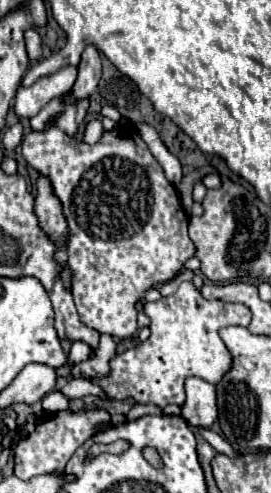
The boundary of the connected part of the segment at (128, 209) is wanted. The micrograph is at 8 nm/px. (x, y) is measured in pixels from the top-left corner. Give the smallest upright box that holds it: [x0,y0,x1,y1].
[23,124,195,340]

